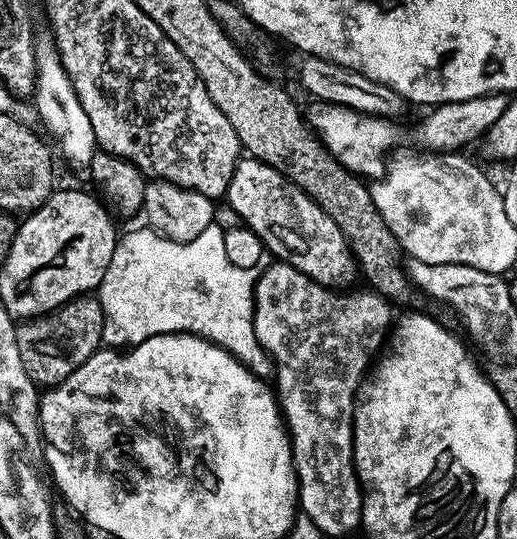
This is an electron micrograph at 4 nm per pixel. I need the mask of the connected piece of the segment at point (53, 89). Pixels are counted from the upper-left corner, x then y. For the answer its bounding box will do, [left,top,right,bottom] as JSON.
[36,43,98,166]

